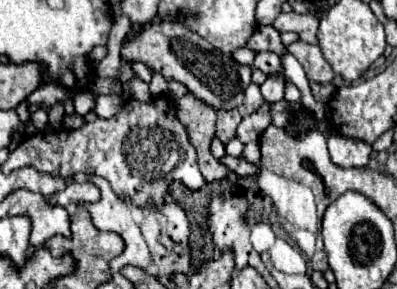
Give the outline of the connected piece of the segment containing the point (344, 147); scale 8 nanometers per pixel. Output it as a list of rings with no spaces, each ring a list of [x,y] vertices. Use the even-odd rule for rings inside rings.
[[[332,133],[328,137],[328,151],[336,165],[364,167],[370,161],[372,147],[366,141],[356,141],[356,139],[348,139],[340,133]]]

